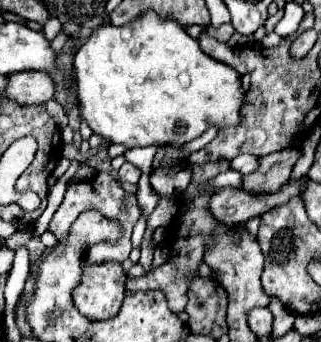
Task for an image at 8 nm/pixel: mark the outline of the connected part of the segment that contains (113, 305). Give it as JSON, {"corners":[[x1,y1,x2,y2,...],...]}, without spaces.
{"corners":[[83,262,83,278,81,278,81,284,73,292,77,310,89,320,115,318,119,314,119,308,125,298,125,280,127,280,127,276,125,276,125,270,121,268,121,264,107,262,107,264,91,266,91,264]]}

